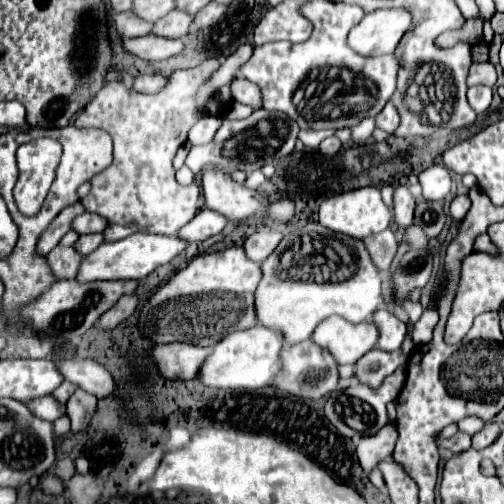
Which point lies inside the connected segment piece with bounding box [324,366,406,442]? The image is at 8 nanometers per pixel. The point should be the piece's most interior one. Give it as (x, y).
(358, 411)

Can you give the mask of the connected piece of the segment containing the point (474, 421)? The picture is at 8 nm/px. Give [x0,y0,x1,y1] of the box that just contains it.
[458,418,484,436]

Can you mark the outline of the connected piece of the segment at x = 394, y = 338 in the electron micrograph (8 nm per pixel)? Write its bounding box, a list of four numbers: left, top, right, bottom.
[374,306,406,352]

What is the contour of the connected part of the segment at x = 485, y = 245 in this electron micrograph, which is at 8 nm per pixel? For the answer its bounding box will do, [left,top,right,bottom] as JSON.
[473,234,498,255]

